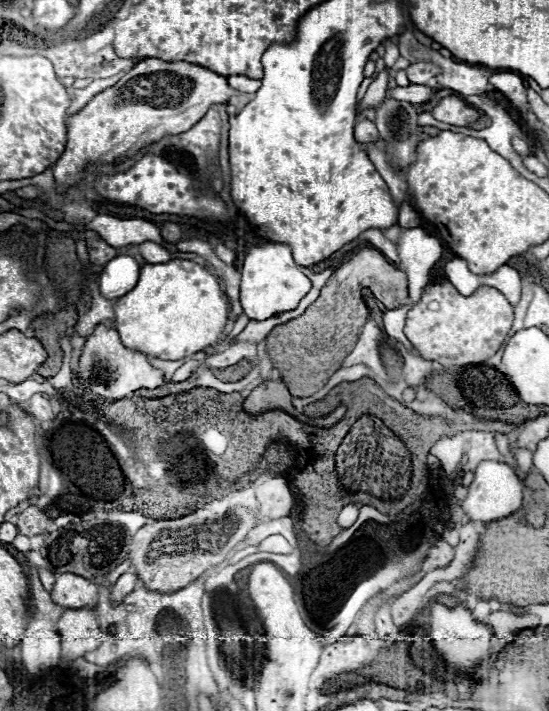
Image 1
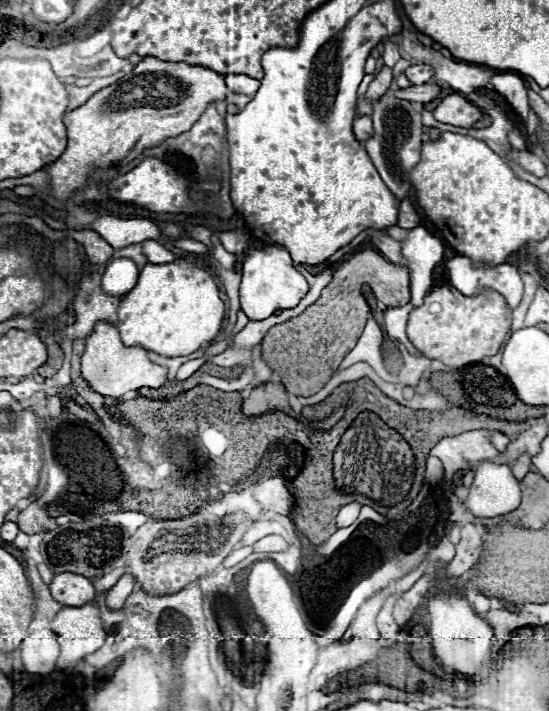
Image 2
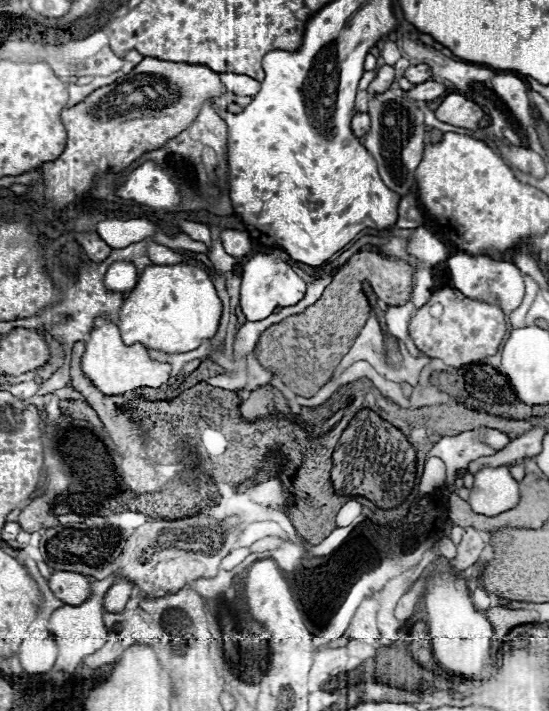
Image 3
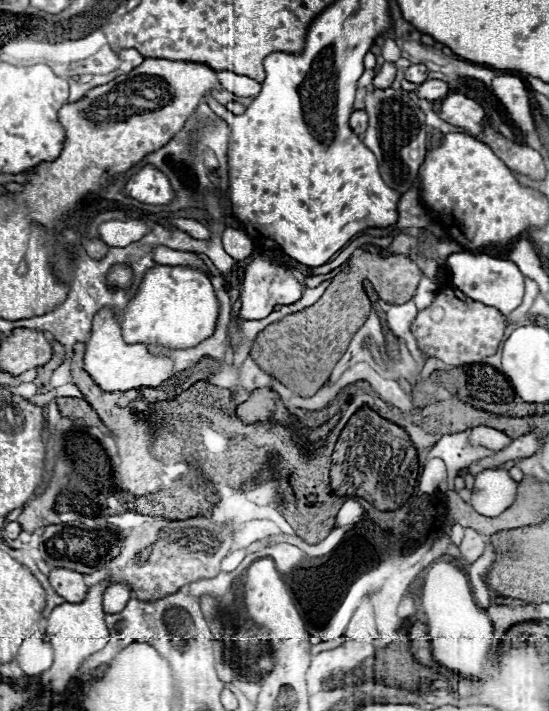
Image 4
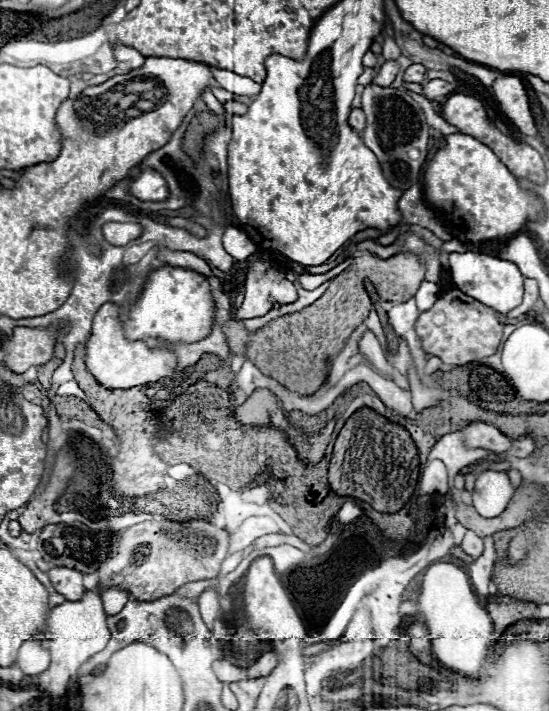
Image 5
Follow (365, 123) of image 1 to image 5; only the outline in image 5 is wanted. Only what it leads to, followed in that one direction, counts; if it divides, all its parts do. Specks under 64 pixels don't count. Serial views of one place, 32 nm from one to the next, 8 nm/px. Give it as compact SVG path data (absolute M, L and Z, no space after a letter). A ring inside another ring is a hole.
M354 108L354 110L350 112L350 126L352 126L356 132L362 132L362 130L366 128L366 116L364 116L362 110Z

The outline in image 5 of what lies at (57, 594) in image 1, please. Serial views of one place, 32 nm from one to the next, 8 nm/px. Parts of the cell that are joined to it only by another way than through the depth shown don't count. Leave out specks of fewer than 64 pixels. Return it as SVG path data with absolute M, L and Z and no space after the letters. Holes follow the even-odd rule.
M52 568L48 572L52 586L58 594L62 594L66 600L80 600L86 592L82 584L82 574L70 568Z

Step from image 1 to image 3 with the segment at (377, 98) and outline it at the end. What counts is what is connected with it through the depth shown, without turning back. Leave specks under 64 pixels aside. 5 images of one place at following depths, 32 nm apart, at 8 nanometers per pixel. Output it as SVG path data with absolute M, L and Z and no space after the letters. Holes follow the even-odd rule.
M382 66L376 74L376 78L372 80L372 84L368 86L368 94L376 96L378 92L386 92L386 88L390 88L390 84L394 82L394 68L392 66Z

